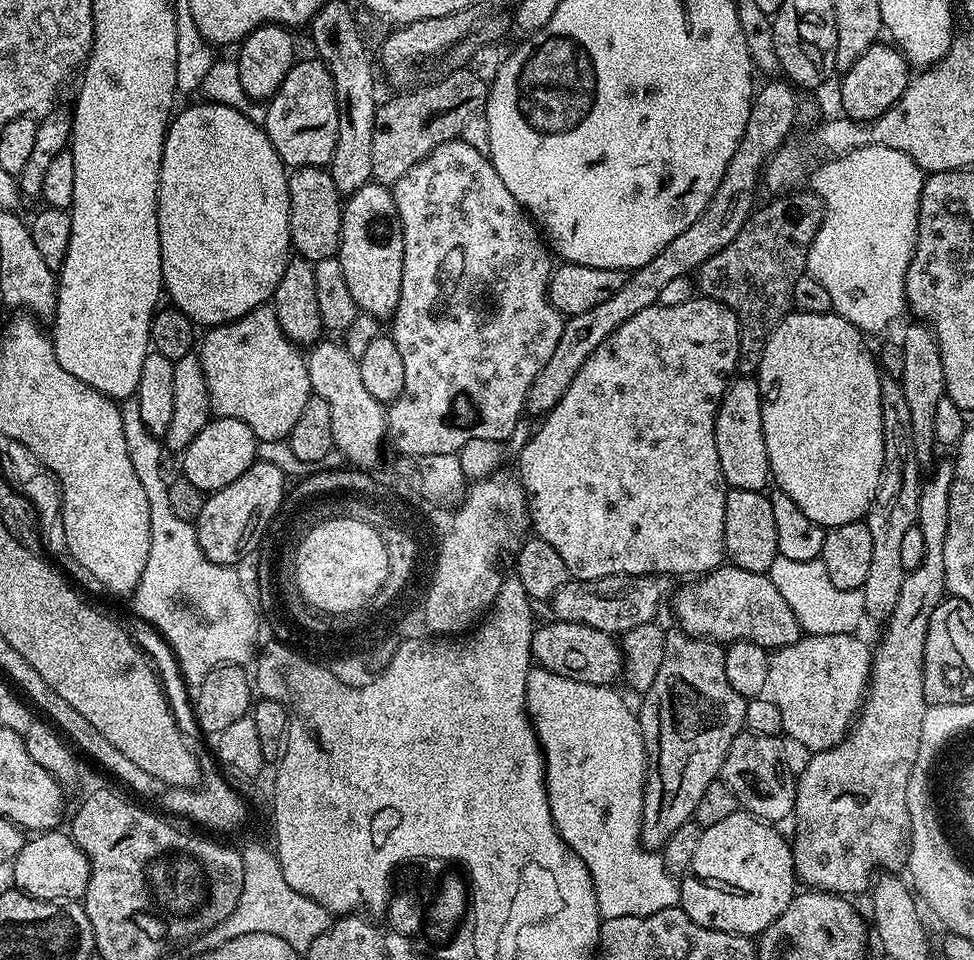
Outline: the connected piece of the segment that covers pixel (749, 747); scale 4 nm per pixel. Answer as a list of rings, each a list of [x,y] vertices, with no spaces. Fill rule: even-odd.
[[[747,730],[741,732],[734,742],[730,742],[729,752],[719,773],[719,779],[730,786],[737,805],[757,820],[765,822],[791,817],[796,807],[794,768],[792,772],[780,742],[775,736],[759,736]]]

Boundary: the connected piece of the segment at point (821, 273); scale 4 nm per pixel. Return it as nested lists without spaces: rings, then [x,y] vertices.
[[[871,144],[865,148],[854,148],[845,156],[838,156],[821,163],[819,167],[811,173],[811,191],[818,193],[824,200],[824,221],[820,223],[820,229],[816,232],[816,237],[812,239],[811,246],[808,247],[808,262],[806,265],[807,275],[813,276],[822,286],[826,286],[826,294],[830,294],[832,311],[837,316],[846,318],[861,333],[884,332],[903,312],[906,312],[906,277],[908,274],[908,262],[912,258],[914,245],[916,243],[916,219],[920,216],[920,195],[924,189],[926,173],[916,161],[911,160],[902,150],[890,150],[881,144]]]

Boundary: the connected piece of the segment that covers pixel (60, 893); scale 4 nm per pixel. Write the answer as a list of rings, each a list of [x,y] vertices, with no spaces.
[[[49,830],[25,839],[22,850],[11,861],[12,880],[19,891],[39,900],[79,901],[90,882],[91,862],[83,848],[67,831]]]

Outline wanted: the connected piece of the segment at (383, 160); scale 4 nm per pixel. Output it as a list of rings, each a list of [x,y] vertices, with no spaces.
[[[468,66],[455,68],[441,75],[437,84],[428,84],[417,92],[404,92],[377,107],[370,154],[372,174],[377,181],[403,181],[419,160],[426,159],[440,144],[457,139],[470,118],[487,105],[489,81],[472,70]]]

